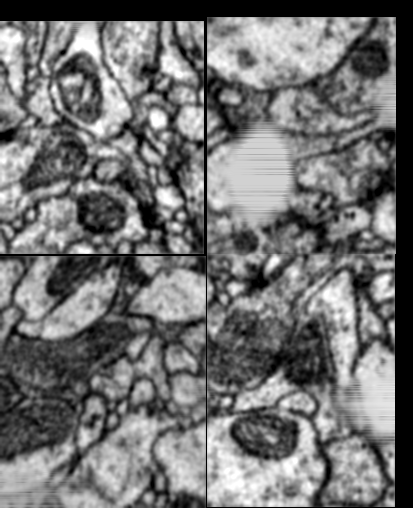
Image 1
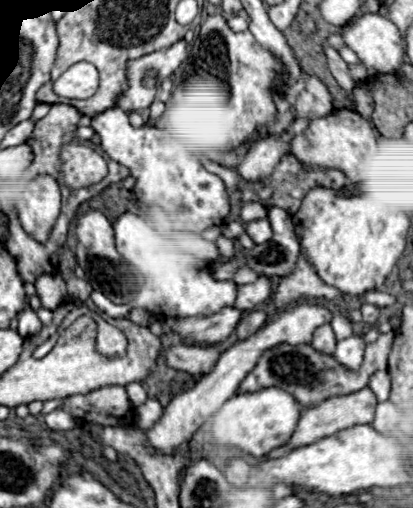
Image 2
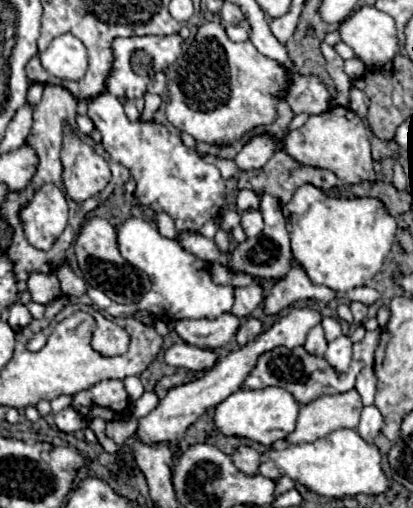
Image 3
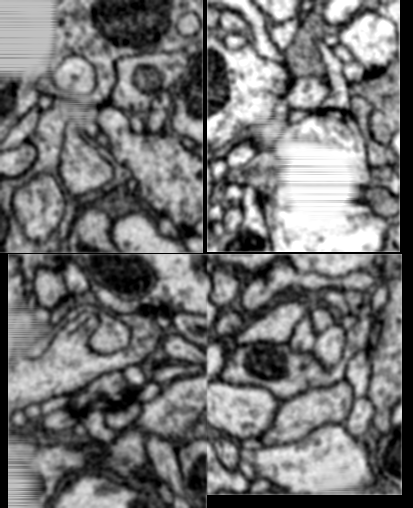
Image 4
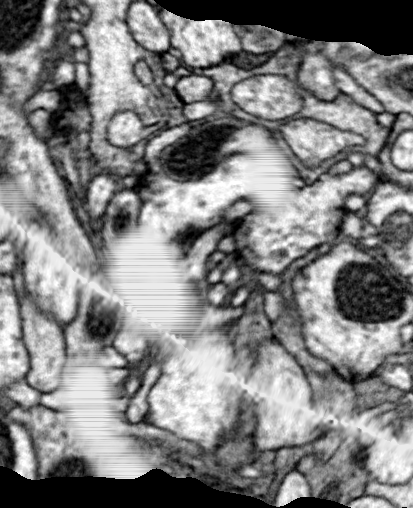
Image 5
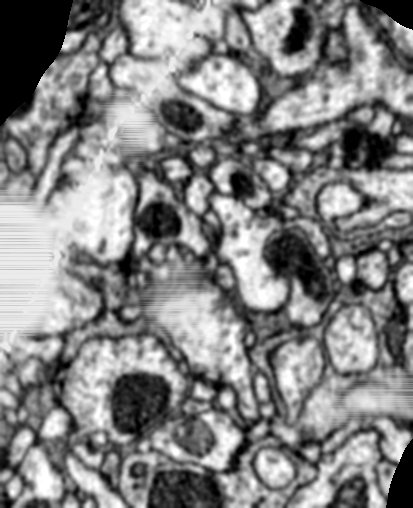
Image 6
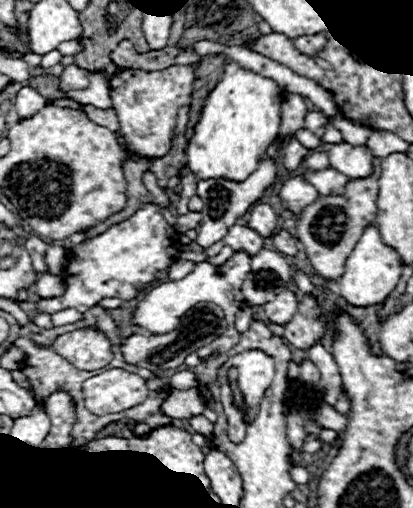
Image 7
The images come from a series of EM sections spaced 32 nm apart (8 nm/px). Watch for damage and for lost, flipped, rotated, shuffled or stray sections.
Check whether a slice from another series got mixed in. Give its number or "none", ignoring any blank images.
1

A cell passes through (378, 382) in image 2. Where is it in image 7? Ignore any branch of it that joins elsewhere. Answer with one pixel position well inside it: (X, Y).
(382, 142)

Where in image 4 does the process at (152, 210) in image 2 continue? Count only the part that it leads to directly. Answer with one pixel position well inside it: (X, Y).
(165, 223)

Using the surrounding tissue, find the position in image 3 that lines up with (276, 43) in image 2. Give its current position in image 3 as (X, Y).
(278, 54)

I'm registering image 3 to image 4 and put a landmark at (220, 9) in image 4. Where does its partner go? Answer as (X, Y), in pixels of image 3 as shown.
(221, 0)

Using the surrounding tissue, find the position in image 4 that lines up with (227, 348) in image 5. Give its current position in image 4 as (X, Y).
(278, 194)

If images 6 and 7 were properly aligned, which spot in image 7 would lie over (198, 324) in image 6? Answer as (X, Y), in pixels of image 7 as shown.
(134, 249)

